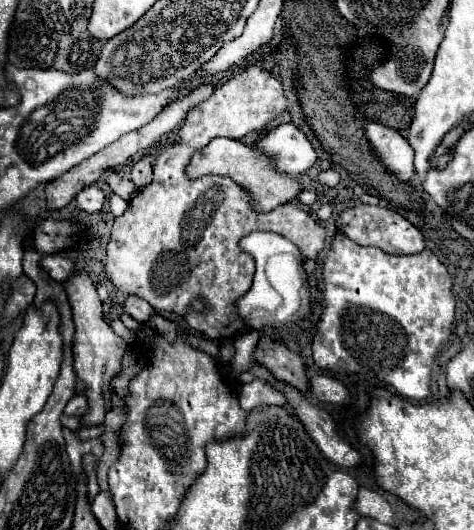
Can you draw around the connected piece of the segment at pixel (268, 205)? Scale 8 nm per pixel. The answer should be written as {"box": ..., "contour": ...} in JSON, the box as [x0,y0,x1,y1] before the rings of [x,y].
{"box":[187,138,303,212],"contour":[[[215,138],[203,150],[193,154],[193,158],[191,158],[189,166],[187,166],[187,174],[191,178],[201,178],[205,174],[229,176],[237,184],[241,184],[243,188],[253,192],[257,212],[271,212],[273,208],[277,208],[277,206],[281,206],[285,202],[297,200],[297,196],[303,190],[301,182],[295,176],[279,172],[273,166],[275,166],[275,158],[263,154],[259,148],[255,148],[251,144],[243,144],[243,142],[231,140],[231,138]]]}

